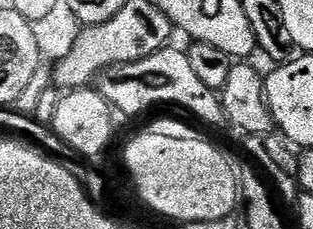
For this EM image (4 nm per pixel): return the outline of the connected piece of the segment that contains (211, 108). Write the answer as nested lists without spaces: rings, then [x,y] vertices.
[[[167,48],[144,60],[136,60],[123,66],[109,66],[98,75],[96,89],[119,115],[142,114],[145,110],[152,109],[157,102],[167,102],[170,106],[183,106],[188,113],[195,114],[200,121],[207,122],[210,126],[226,122],[221,97],[192,73],[188,56],[181,49],[178,51]]]

